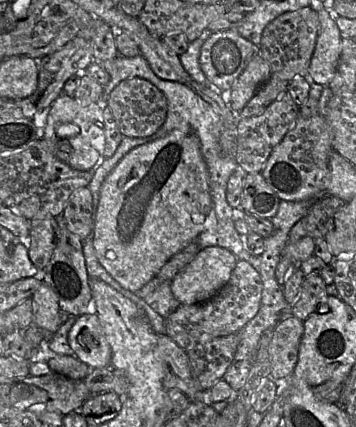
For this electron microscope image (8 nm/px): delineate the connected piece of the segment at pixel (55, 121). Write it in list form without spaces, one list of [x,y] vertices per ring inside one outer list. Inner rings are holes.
[[[62,93],[47,112],[44,140],[51,152],[71,168],[80,171],[94,170],[104,158],[105,133],[101,106],[97,102],[82,104],[74,97]],[[63,123],[77,125],[79,127],[77,135],[67,138],[59,136],[57,129]]]

